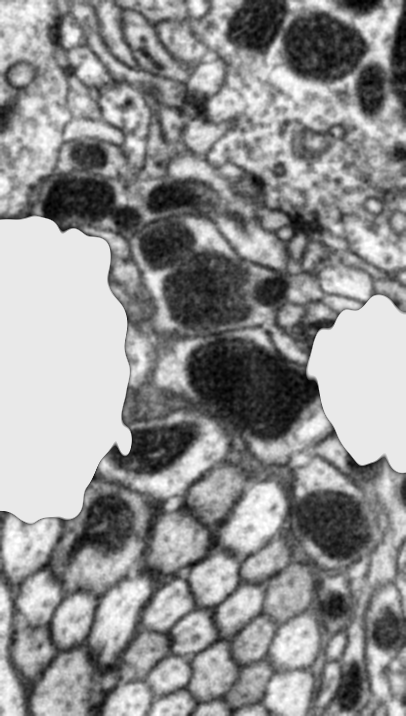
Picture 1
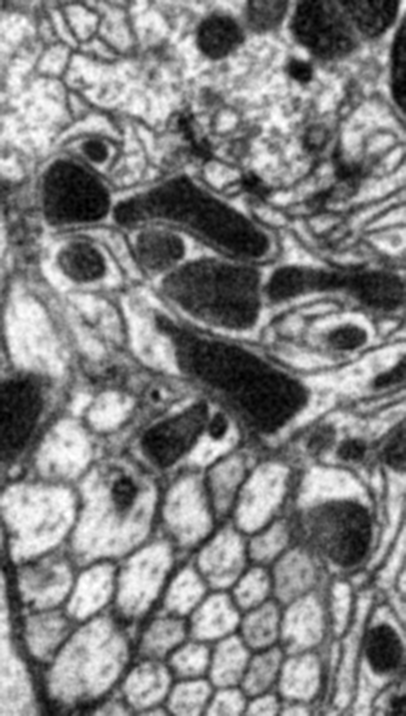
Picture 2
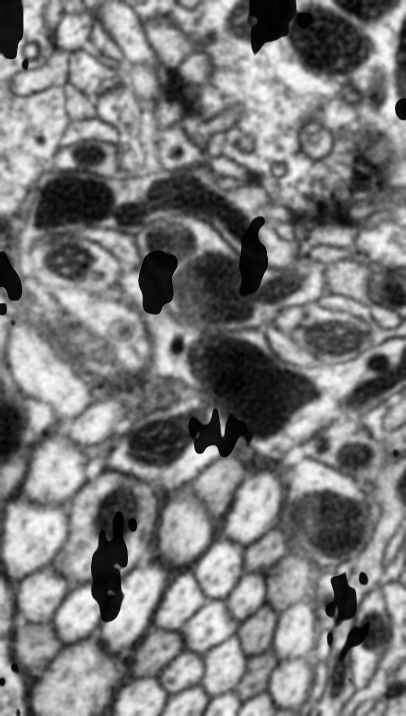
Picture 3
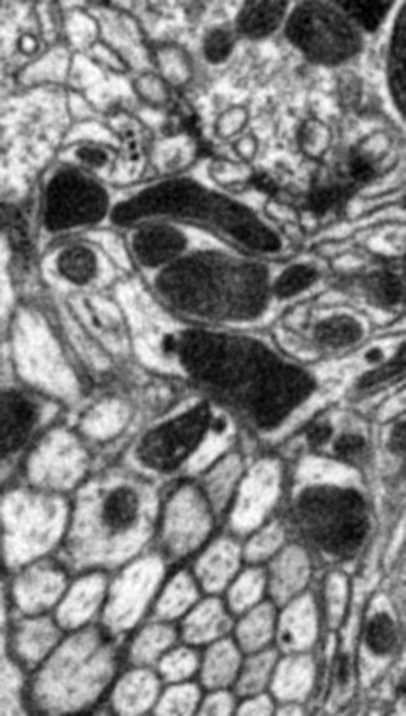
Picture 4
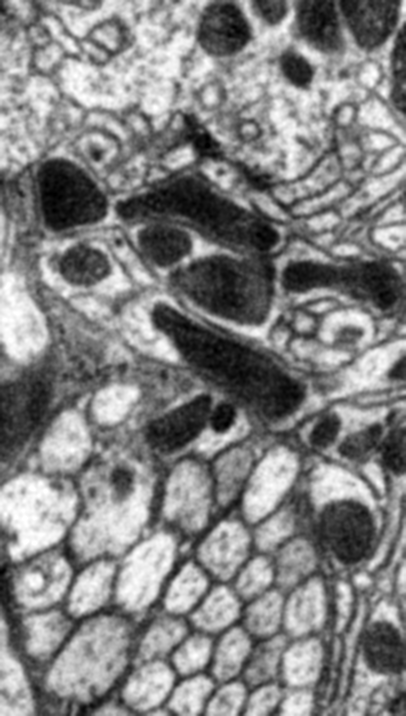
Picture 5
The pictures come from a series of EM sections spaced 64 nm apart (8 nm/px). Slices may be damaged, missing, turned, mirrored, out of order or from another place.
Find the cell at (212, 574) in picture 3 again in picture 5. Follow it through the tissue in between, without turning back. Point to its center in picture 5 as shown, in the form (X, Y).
(223, 551)

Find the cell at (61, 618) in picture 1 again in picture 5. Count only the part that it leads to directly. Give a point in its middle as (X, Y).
(94, 590)

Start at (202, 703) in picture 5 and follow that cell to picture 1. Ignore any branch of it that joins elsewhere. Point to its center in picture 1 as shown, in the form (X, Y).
(171, 712)

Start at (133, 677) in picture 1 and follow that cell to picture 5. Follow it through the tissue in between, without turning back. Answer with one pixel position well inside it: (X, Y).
(168, 632)

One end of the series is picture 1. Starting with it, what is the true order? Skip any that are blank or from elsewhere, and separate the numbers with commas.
1, 3, 4, 2, 5

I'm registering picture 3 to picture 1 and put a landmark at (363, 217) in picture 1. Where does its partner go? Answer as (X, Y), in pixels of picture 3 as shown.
(369, 216)

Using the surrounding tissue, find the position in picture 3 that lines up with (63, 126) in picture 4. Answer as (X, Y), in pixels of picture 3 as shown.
(61, 127)

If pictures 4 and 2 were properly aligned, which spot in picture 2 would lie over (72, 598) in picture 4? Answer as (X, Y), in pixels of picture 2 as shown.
(77, 596)

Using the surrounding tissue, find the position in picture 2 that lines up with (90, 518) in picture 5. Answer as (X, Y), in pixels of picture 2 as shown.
(93, 517)

